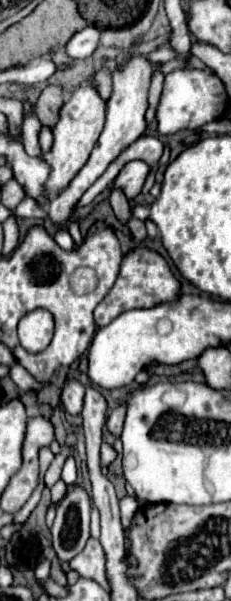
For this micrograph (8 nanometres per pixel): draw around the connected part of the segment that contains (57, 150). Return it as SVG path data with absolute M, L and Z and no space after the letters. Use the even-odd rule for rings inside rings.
M84 84L78 86L72 94L72 98L68 102L64 102L62 110L60 110L60 120L54 126L54 144L48 152L40 154L40 158L50 166L50 178L46 180L46 192L48 198L58 196L74 178L74 174L78 174L78 170L82 170L82 166L86 164L92 148L98 142L98 136L104 128L104 114L106 114L106 102L100 98L100 94L94 90L94 86Z

